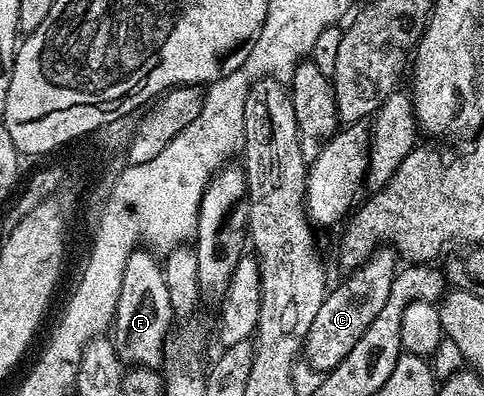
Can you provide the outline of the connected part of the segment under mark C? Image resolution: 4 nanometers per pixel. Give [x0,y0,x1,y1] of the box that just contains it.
[303,247,398,371]

